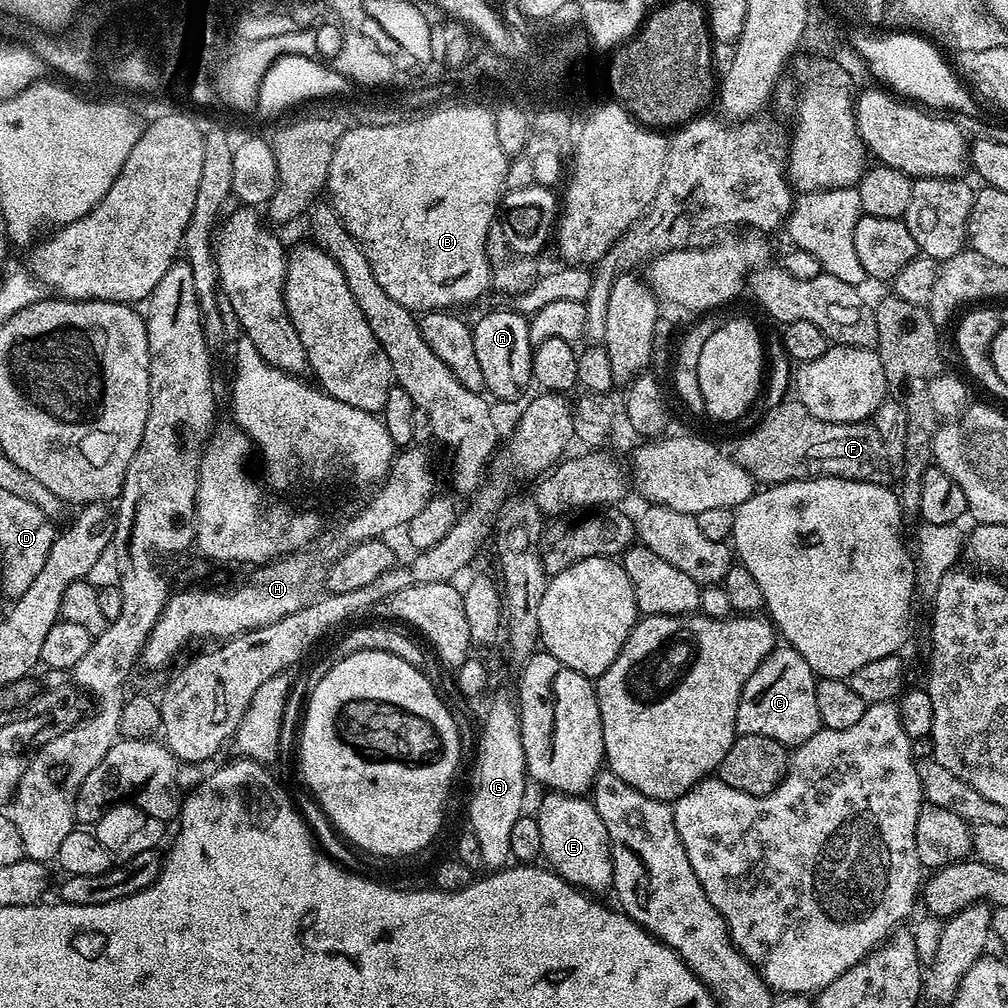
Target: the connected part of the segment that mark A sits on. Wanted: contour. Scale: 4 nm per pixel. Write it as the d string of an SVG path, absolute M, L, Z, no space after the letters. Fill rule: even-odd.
M505 310L505 312L488 312L477 324L471 325L474 355L478 357L478 366L482 366L484 387L489 397L516 400L523 394L524 387L533 383L534 345L530 342L528 321L529 317L525 313Z

